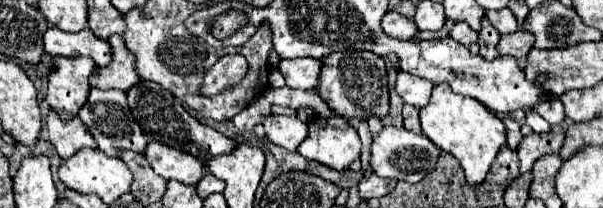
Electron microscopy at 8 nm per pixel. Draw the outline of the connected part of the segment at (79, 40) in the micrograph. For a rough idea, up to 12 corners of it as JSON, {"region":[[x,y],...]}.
{"region":[[48,28],[44,48],[52,56],[88,56],[108,66],[112,46],[92,34]]}

